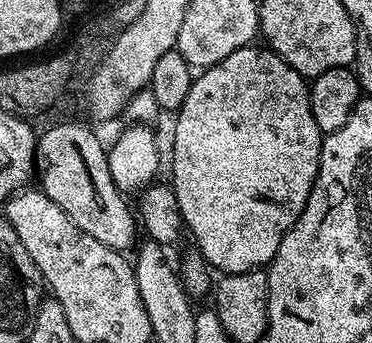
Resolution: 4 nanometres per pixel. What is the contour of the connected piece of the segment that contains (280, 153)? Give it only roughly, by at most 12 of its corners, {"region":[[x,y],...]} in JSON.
{"region":[[253,44],[176,110],[172,188],[219,274],[269,266],[323,133]]}

